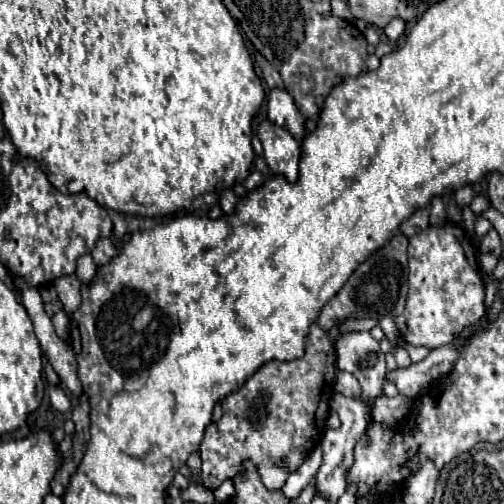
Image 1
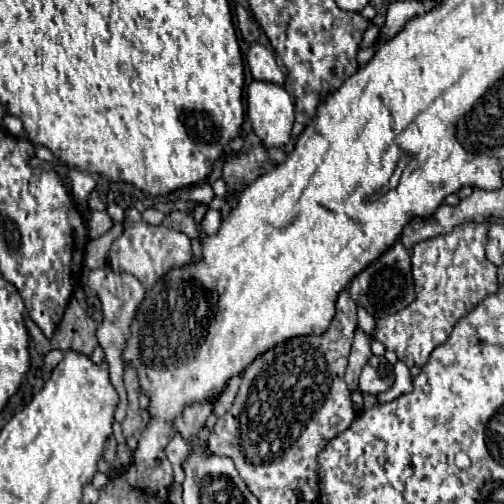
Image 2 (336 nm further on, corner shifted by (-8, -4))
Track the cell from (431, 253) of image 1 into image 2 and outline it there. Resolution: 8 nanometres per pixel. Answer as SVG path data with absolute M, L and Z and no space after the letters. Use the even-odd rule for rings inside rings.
M464 222L456 226L450 234L418 242L412 248L412 274L416 280L416 300L404 312L380 318L376 322L376 336L374 336L388 350L396 352L396 356L406 366L422 368L424 362L428 362L432 350L436 350L436 346L442 346L448 340L448 334L452 334L452 326L456 326L456 322L460 322L460 318L464 318L464 314L468 314L468 310L472 310L478 302L482 302L486 296L498 290L496 266L488 262L484 254L486 240L488 240L488 222L482 222L482 224Z

